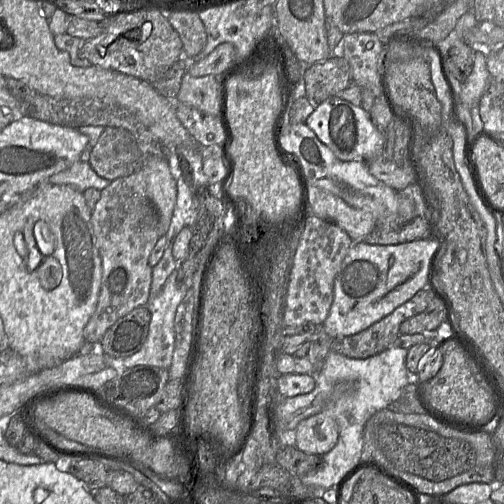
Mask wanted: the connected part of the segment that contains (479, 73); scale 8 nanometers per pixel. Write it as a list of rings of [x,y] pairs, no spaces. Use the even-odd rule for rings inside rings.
[[[475,51],[472,71],[462,85],[460,101],[465,107],[476,107],[489,85],[486,51]]]

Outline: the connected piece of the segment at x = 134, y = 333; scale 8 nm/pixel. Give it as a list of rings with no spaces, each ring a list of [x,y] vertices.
[[[147,306],[136,307],[119,318],[100,341],[103,353],[116,360],[135,354],[147,339],[150,320],[151,313]]]

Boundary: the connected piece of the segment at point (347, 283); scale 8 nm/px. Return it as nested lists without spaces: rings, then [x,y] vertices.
[[[424,238],[395,245],[353,242],[334,281],[334,297],[329,314],[323,322],[324,331],[332,338],[357,334],[381,320],[397,307],[411,299],[418,291],[430,287],[432,262],[443,248],[444,242]]]

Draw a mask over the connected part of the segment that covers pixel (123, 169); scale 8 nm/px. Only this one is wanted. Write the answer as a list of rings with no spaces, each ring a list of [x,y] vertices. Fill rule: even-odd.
[[[105,127],[87,152],[87,161],[99,176],[112,181],[141,170],[144,156],[128,130]]]

